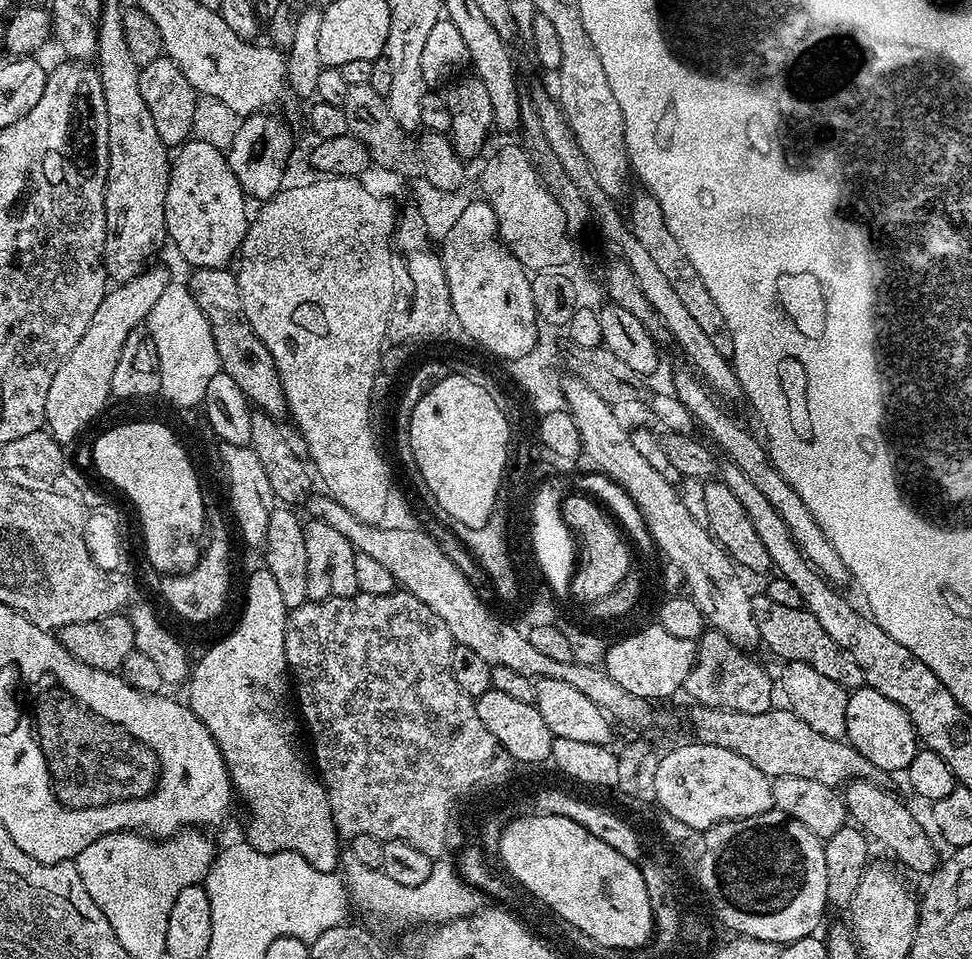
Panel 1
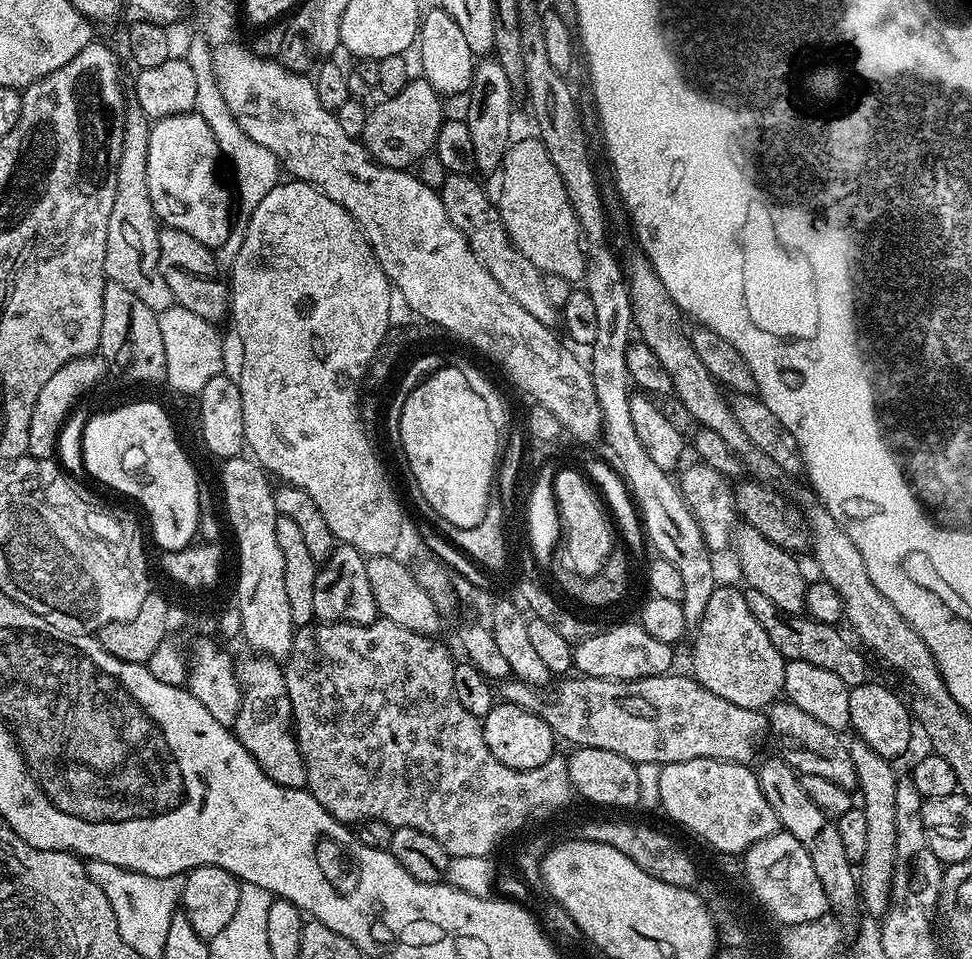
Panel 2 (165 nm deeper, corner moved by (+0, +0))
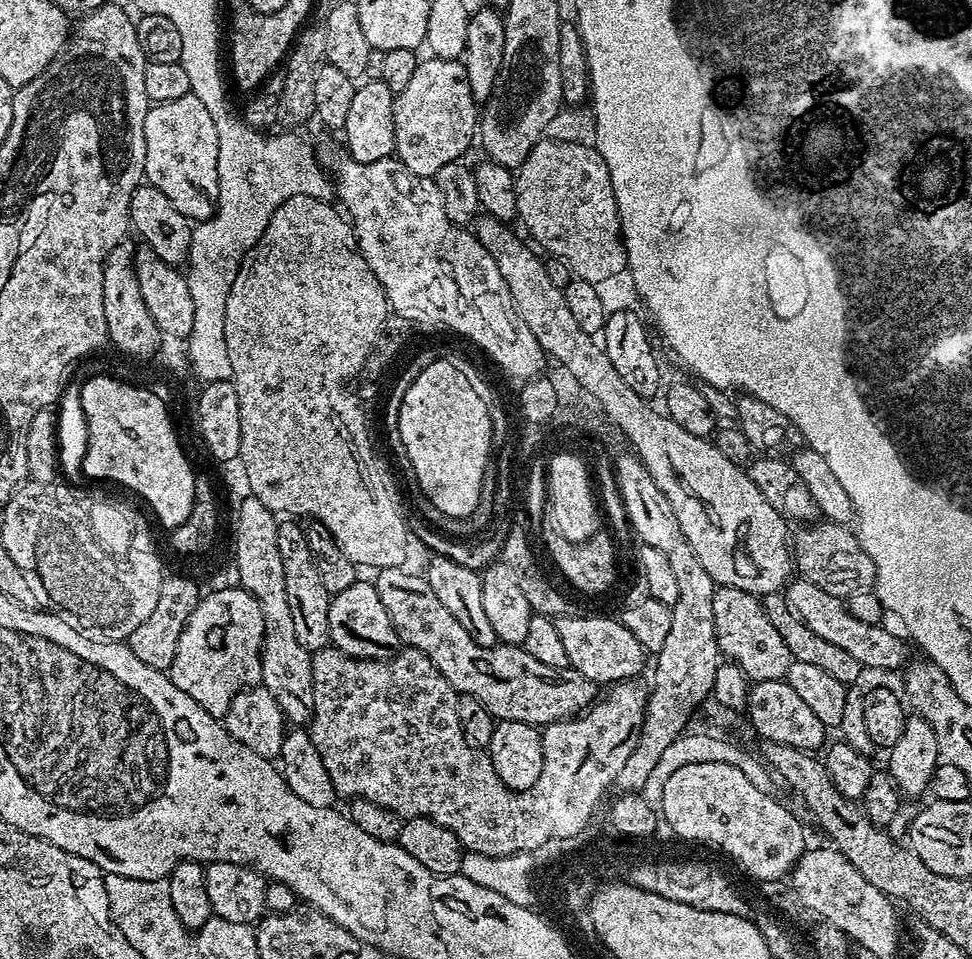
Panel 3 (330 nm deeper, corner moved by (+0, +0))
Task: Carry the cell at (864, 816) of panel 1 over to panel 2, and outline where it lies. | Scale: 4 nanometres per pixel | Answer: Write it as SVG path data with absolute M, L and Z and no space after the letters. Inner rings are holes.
M786 698L771 705L766 715L771 743L772 740L776 743L775 751L800 776L818 774L818 778L830 778L830 782L838 782L843 788L852 790L857 787L854 762L850 762L850 750L841 733L830 730L830 726L822 726L822 722L810 718L806 710L798 710L798 706Z

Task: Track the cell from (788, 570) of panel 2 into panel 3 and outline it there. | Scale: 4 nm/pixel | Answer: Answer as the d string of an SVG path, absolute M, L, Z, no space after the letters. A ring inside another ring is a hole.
M803 578L793 579L783 589L783 594L788 599L789 606L798 614L798 618L802 618L802 622L806 622L806 626L810 626L814 634L826 638L826 642L832 643L833 646L847 650L853 658L858 658L858 662L865 669L897 668L900 670L905 667L909 659L909 645L907 643L904 645L890 629L884 628L885 626L861 622L860 619L854 618L854 614L850 614L847 603L841 597L826 594L822 586L814 586Z

